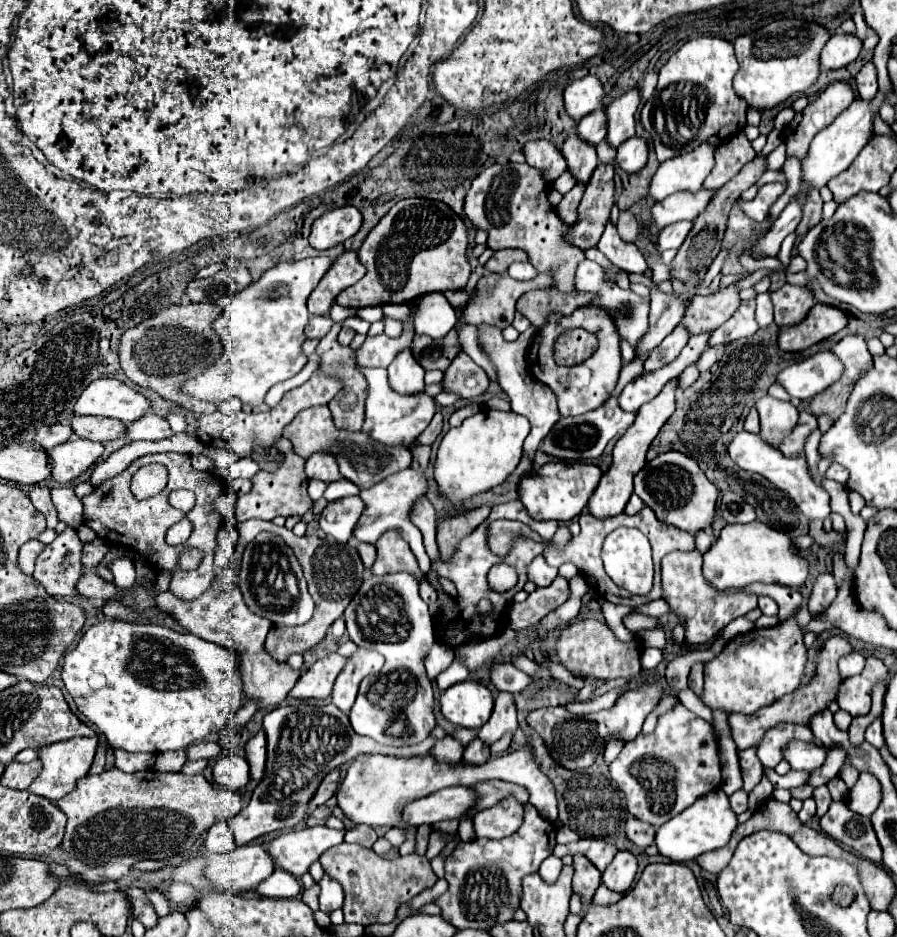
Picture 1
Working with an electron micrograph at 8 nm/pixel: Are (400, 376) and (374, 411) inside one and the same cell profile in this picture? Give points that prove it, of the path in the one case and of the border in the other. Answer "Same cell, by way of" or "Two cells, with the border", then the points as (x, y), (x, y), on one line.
Two cells, with the border (387, 369), (390, 387), (397, 394), (415, 395), (422, 394), (425, 391)

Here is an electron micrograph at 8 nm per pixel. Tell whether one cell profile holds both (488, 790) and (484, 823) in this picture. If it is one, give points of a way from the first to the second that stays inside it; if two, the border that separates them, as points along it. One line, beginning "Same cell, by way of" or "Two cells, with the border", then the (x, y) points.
Two cells, with the border (472, 817), (477, 812), (492, 808), (510, 797), (524, 805)

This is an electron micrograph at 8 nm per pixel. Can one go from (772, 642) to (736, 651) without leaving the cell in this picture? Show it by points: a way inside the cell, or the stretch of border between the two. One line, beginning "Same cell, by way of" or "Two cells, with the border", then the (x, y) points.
Same cell, by way of (760, 659)

